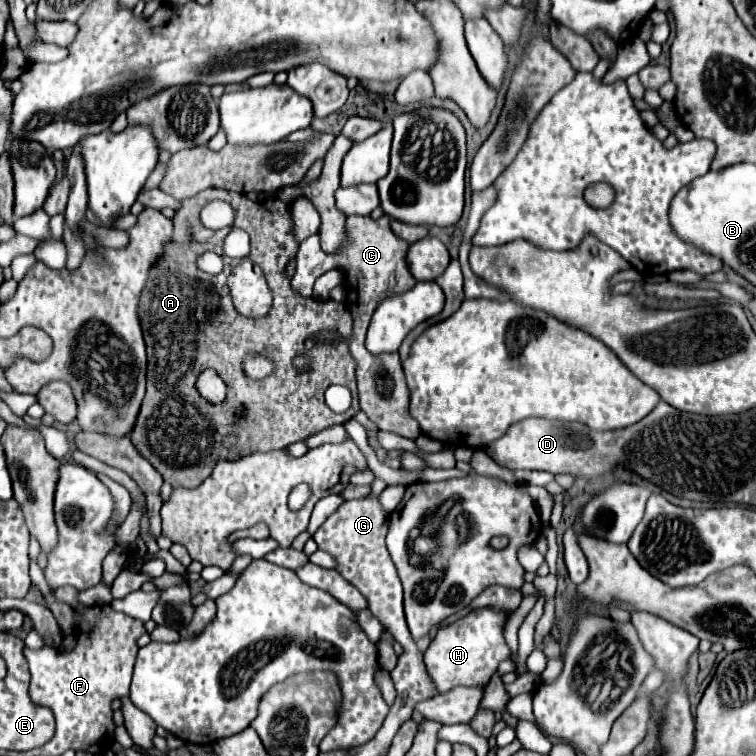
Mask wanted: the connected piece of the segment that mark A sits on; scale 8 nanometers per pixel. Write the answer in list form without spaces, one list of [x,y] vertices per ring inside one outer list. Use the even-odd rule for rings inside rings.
[[[202,190],[200,194],[180,200],[180,208],[176,210],[174,218],[174,232],[172,240],[164,244],[164,254],[162,258],[148,270],[148,280],[144,284],[144,292],[140,294],[140,326],[144,332],[144,342],[146,342],[146,352],[148,352],[148,390],[146,398],[142,402],[136,426],[130,434],[132,444],[138,448],[138,452],[162,474],[164,482],[172,484],[174,488],[196,488],[208,474],[214,470],[216,462],[222,460],[236,460],[240,456],[252,454],[252,452],[270,452],[278,448],[286,448],[298,440],[304,440],[328,426],[334,424],[344,424],[350,420],[356,412],[360,412],[358,406],[358,392],[356,392],[356,360],[348,352],[348,342],[340,342],[336,346],[322,346],[318,344],[314,350],[304,348],[304,340],[310,334],[316,334],[320,330],[336,330],[338,334],[350,338],[352,336],[352,316],[350,310],[344,308],[342,302],[334,300],[318,300],[318,298],[304,298],[296,294],[290,288],[290,280],[284,276],[288,260],[292,260],[298,252],[298,244],[292,234],[292,218],[290,218],[290,204],[282,202],[280,198],[268,198],[262,202],[252,202],[244,194],[228,192],[228,190]],[[212,200],[226,200],[236,218],[234,218],[234,228],[242,228],[250,234],[250,258],[256,262],[266,278],[266,284],[274,296],[274,304],[270,308],[270,314],[262,320],[252,320],[246,316],[240,316],[232,308],[232,298],[226,286],[226,278],[230,270],[236,266],[234,258],[224,256],[222,244],[230,228],[222,230],[208,230],[200,222],[200,210],[212,202]],[[206,250],[214,250],[224,258],[224,270],[218,276],[208,276],[198,270],[196,258],[204,254]],[[256,352],[264,354],[272,364],[274,370],[270,376],[262,380],[250,380],[244,374],[244,358],[246,354]],[[296,356],[310,356],[312,366],[308,370],[298,370],[294,366]],[[206,368],[214,368],[224,382],[228,384],[228,398],[222,404],[210,404],[204,398],[200,398],[194,382],[198,374]],[[330,384],[342,384],[348,386],[352,392],[352,406],[344,414],[332,412],[326,402],[324,402],[324,390]],[[224,434],[236,434],[238,442],[230,450],[222,446],[222,436]]]

